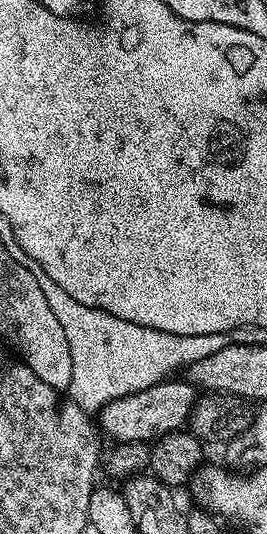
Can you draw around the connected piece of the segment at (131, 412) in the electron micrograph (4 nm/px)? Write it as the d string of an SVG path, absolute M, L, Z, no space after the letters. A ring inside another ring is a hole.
M161 379L143 391L135 391L123 399L115 399L111 403L107 403L99 414L99 420L101 420L99 429L104 436L106 433L107 436L114 437L114 442L117 443L126 441L152 443L163 435L178 432L188 422L193 405L196 404L198 398L198 390L194 389L188 381ZM120 409L125 409L121 413L121 429L116 425L116 413Z

